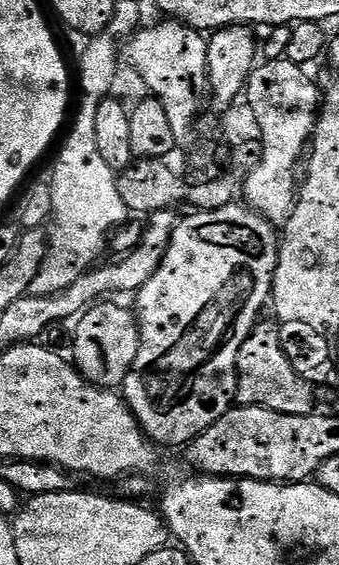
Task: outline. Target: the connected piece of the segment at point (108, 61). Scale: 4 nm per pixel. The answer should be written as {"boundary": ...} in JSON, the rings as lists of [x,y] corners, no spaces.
{"boundary":[[[108,33],[90,37],[81,54],[81,90],[85,95],[81,98],[81,111],[77,114],[73,131],[64,135],[65,143],[61,146],[61,155],[53,166],[53,178],[49,182],[53,231],[50,229],[47,234],[49,251],[39,268],[39,276],[31,280],[29,294],[35,297],[63,293],[81,275],[94,269],[101,249],[105,244],[107,246],[111,235],[131,214],[123,204],[123,196],[119,196],[117,174],[107,164],[107,160],[99,156],[99,143],[95,141],[97,109],[104,98],[110,97],[112,90],[109,89],[117,78],[119,42],[117,46],[116,40],[109,37]]]}

